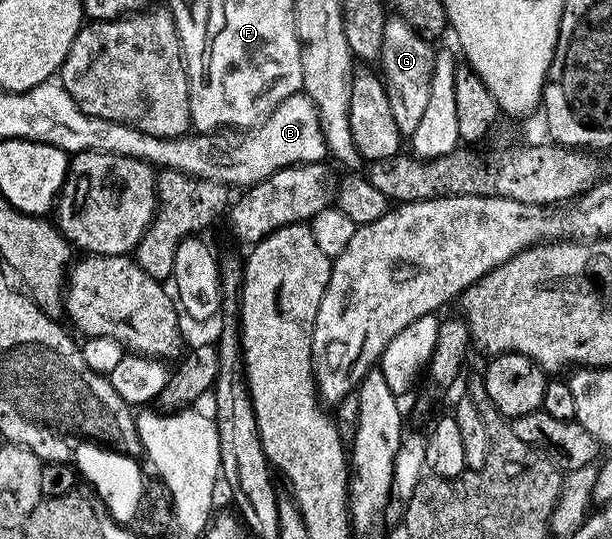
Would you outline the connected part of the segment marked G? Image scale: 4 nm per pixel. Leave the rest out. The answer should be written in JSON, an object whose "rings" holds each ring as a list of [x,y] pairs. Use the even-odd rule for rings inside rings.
{"rings":[[[399,17],[387,18],[384,25],[384,45],[380,60],[381,78],[386,85],[388,105],[392,105],[392,117],[396,117],[396,129],[410,137],[427,107],[429,82],[432,81],[435,48],[421,38],[419,33]]]}

